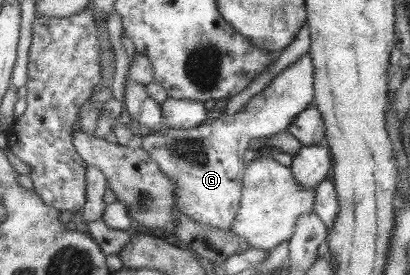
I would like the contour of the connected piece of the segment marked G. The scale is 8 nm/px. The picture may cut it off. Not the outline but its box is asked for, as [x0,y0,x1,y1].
[141,53,315,230]

